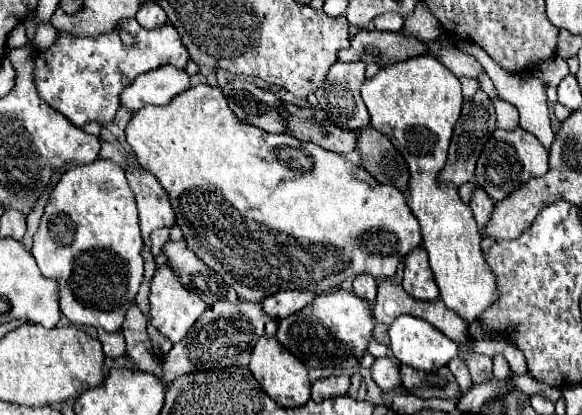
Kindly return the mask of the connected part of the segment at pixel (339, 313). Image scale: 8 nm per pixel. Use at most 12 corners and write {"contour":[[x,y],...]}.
{"contour":[[353,292],[319,294],[279,320],[307,368],[355,368],[373,312]]}

